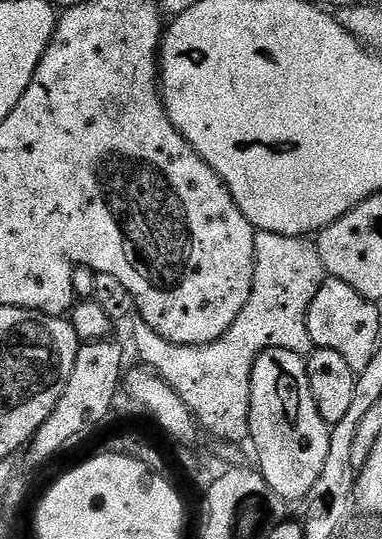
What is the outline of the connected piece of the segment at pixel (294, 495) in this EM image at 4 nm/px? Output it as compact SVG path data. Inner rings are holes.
M265 349L256 359L254 370L252 371L252 383L250 384L250 435L249 440L254 441L254 449L258 452L258 465L263 479L268 483L268 487L272 487L272 491L277 497L281 497L283 502L290 501L301 502L312 491L312 487L316 487L316 479L320 479L320 471L324 467L324 463L328 460L328 445L330 443L331 426L326 424L326 420L322 418L320 407L316 405L316 399L312 393L310 386L310 376L306 370L308 364L307 358L301 353L294 353L290 349Z

